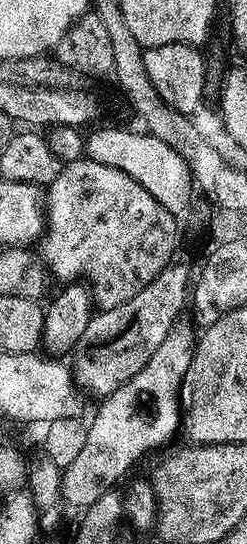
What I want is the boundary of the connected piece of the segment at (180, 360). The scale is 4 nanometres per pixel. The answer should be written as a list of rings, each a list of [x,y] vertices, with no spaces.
[[[175,323],[160,344],[153,352],[144,366],[132,378],[103,399],[93,420],[89,421],[86,440],[83,449],[72,460],[72,463],[63,467],[60,476],[60,495],[63,503],[67,505],[85,508],[95,503],[100,496],[109,493],[114,484],[140,459],[142,456],[162,445],[164,445],[182,424],[181,390],[186,378],[187,370],[194,358],[194,343],[196,341],[196,330],[191,324]]]

